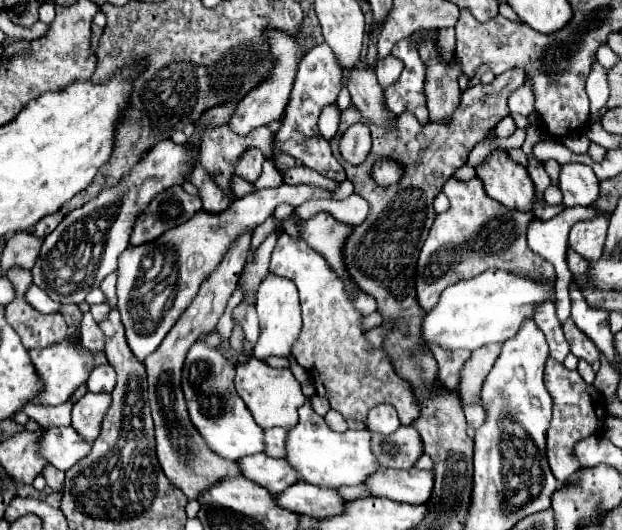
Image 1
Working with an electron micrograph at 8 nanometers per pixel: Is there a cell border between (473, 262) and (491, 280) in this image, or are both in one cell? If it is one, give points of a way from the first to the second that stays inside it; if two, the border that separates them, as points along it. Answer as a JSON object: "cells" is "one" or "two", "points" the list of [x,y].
{"cells":"two","points":[[437,303],[447,286],[456,284],[461,280],[474,278],[492,269],[506,270],[511,274],[518,274],[519,276],[526,276],[546,282]]}

